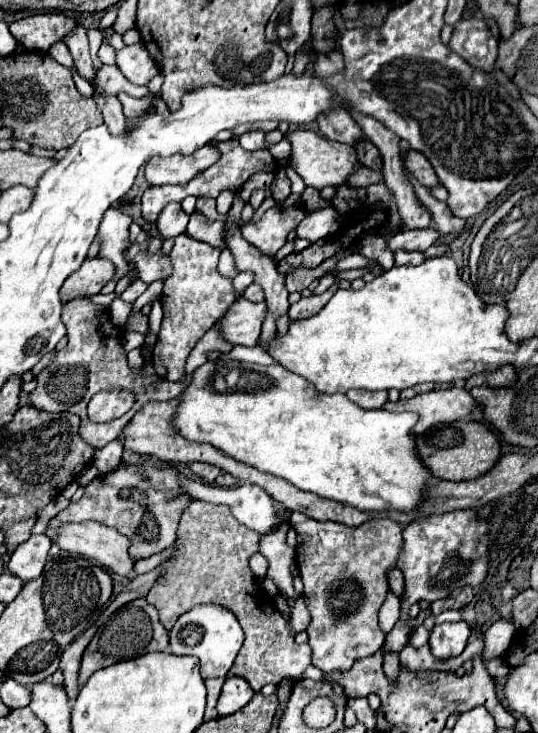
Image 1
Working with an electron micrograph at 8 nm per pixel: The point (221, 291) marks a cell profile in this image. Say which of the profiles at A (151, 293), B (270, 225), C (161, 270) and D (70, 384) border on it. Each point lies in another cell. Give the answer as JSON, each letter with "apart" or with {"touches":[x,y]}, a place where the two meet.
{"A":{"touches":[162,290]},"B":"apart","C":{"touches":[172,268]},"D":{"touches":[166,378]}}

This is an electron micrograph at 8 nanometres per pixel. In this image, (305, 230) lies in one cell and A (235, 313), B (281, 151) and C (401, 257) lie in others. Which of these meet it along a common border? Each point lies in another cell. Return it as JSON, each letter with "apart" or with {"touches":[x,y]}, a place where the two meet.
{"A":"apart","B":"apart","C":"apart"}

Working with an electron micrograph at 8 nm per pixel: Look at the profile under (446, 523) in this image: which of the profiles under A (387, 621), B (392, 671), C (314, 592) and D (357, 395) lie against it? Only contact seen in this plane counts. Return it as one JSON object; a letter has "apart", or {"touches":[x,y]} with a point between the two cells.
{"A":{"touches":[399,617]},"B":{"touches":[391,651]},"C":{"touches":[402,546]},"D":"apart"}

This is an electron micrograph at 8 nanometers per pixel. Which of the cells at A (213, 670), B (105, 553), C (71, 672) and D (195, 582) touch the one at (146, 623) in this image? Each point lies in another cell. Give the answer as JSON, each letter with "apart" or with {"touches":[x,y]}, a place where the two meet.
{"A":{"touches":[169,641]},"B":"apart","C":{"touches":[82,655]},"D":{"touches":[157,614]}}

